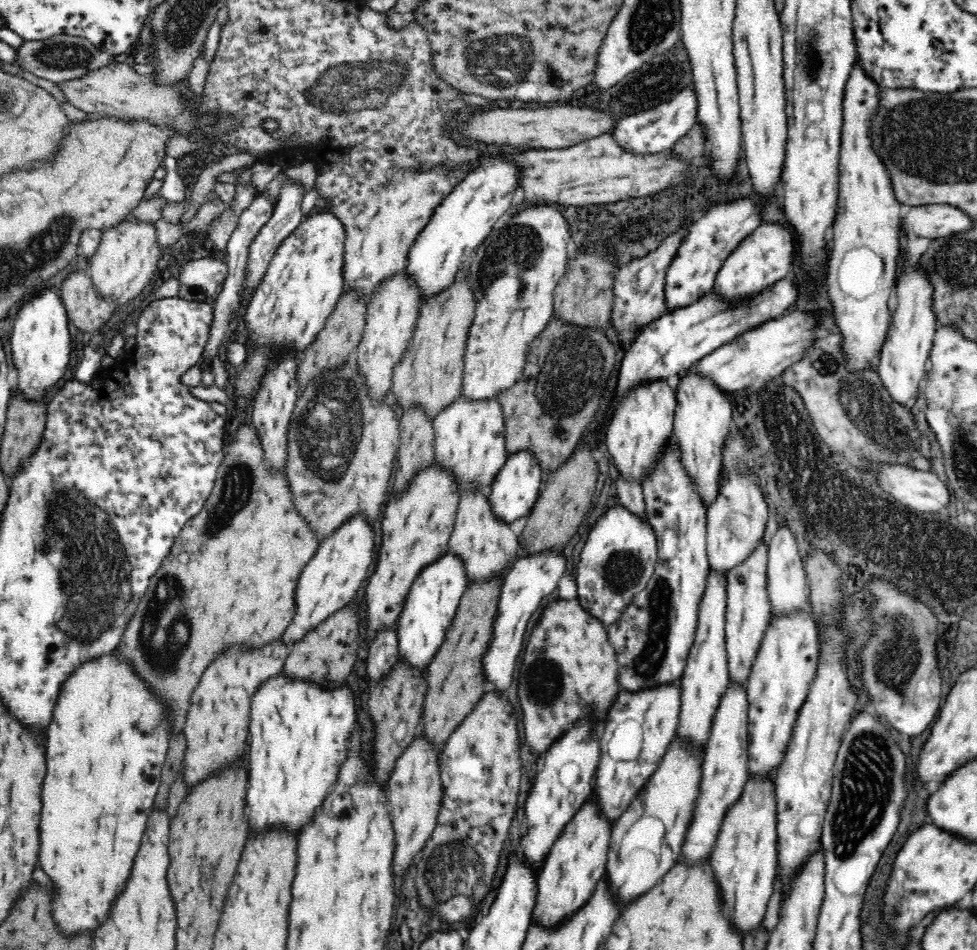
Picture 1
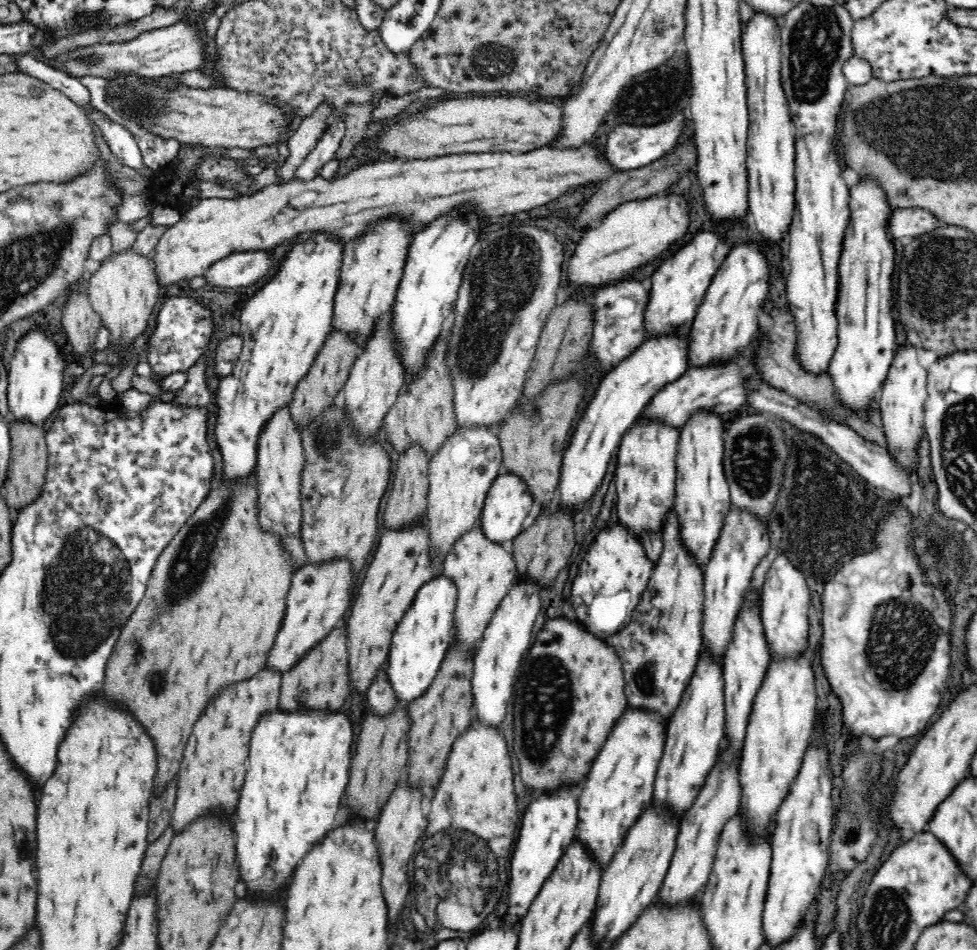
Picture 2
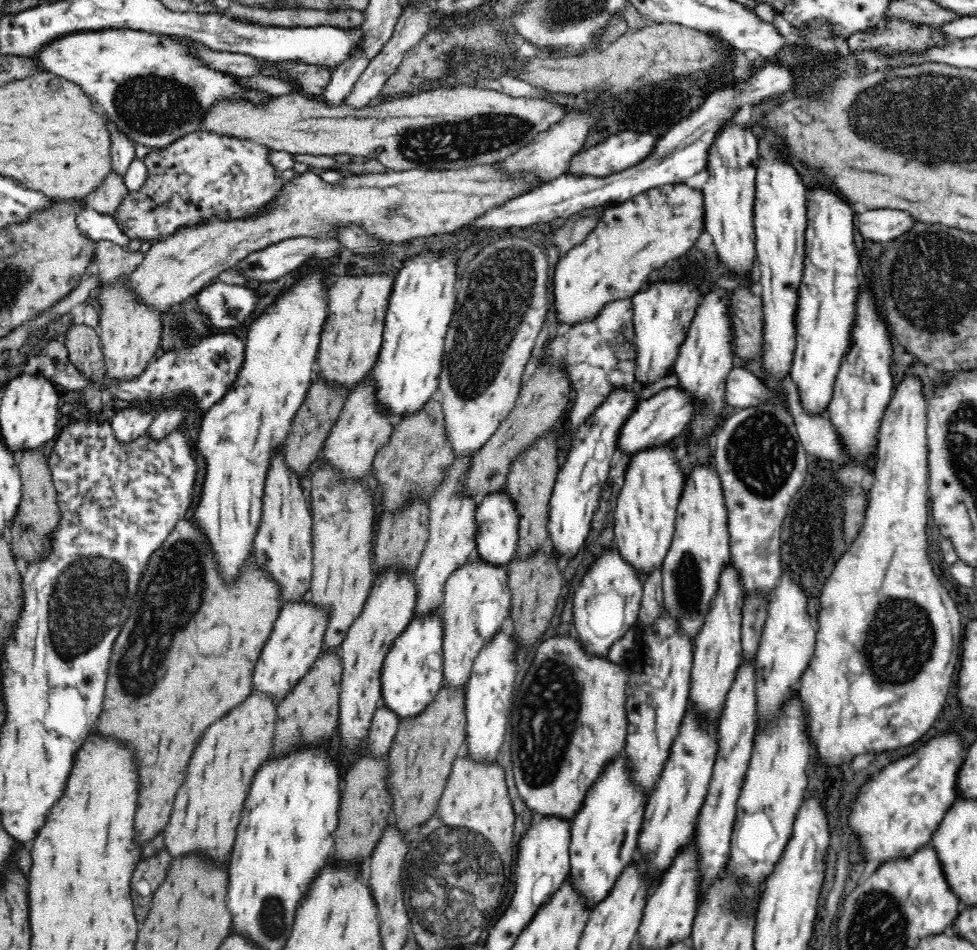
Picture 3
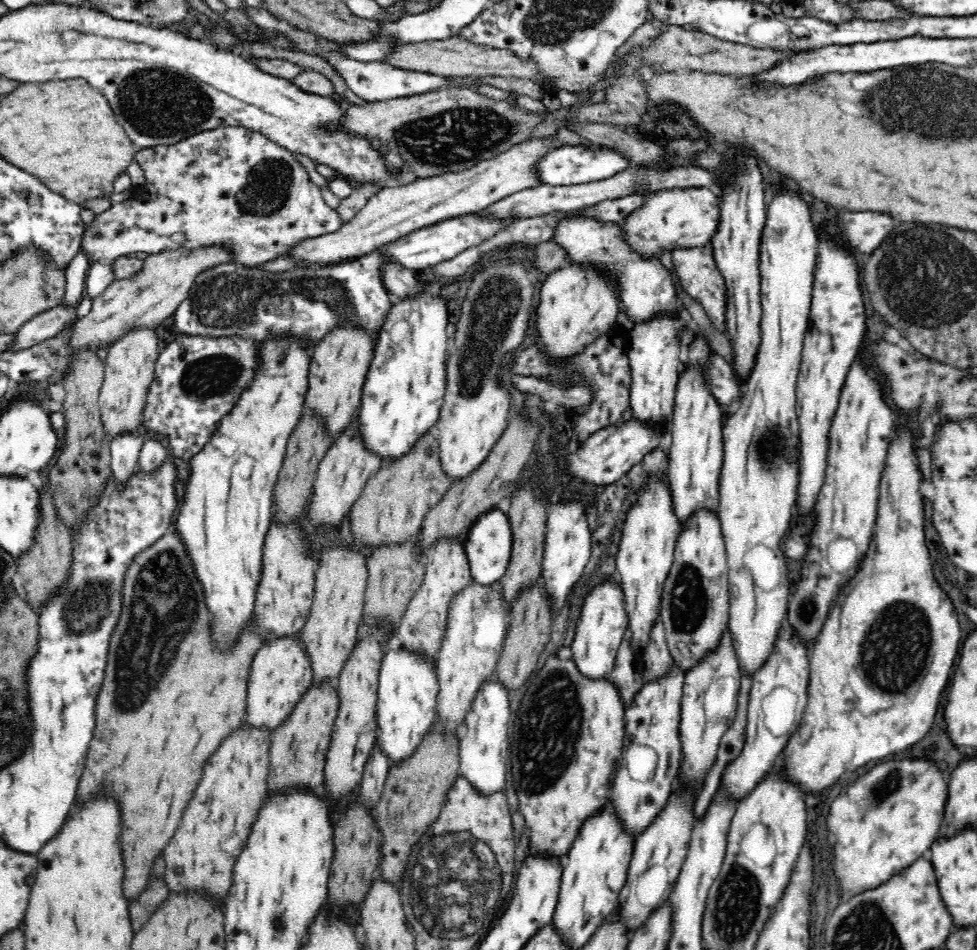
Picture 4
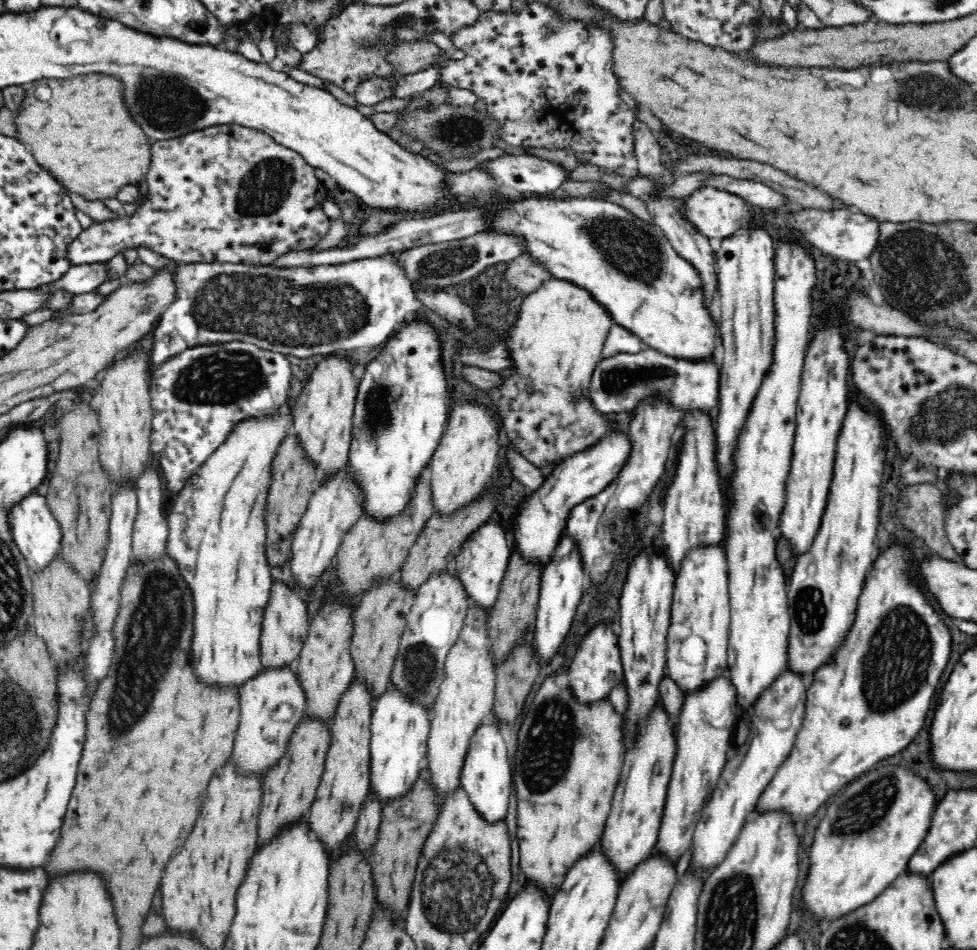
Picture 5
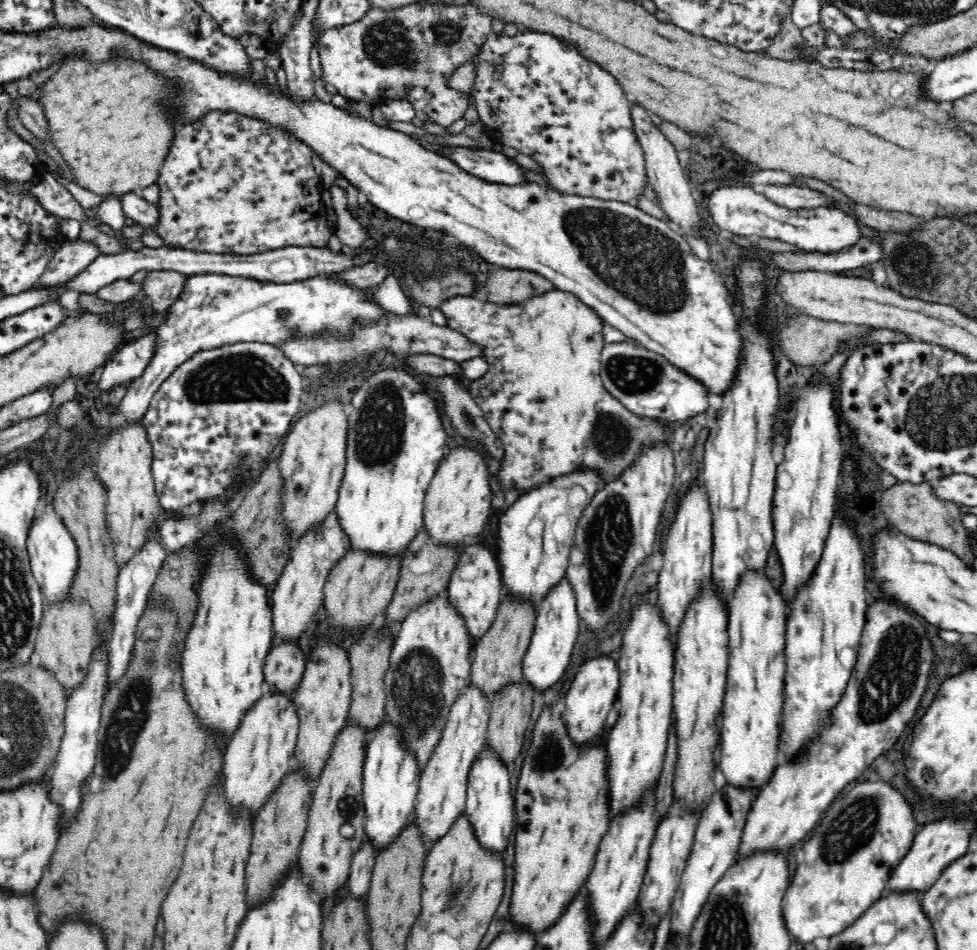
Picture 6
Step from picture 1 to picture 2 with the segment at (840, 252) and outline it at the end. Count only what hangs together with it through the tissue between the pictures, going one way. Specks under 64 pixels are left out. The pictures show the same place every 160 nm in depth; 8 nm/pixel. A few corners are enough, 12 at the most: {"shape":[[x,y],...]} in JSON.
{"shape":[[848,186],[838,344],[828,374],[852,410],[878,401],[900,340],[892,214]]}

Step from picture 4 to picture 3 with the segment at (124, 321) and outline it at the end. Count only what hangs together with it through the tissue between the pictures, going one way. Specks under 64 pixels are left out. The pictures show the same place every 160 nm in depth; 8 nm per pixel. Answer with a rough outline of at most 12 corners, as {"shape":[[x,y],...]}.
{"shape":[[301,170],[256,214],[212,214],[131,272],[161,312],[277,242],[350,225],[402,244],[550,180],[456,170]]}

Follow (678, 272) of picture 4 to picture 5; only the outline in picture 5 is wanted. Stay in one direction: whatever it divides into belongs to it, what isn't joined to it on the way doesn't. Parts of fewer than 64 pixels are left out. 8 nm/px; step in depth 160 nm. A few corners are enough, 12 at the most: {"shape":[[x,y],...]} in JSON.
{"shape":[[650,199],[647,210],[664,237],[702,281],[704,305],[718,285],[708,239],[680,215],[681,199]]}

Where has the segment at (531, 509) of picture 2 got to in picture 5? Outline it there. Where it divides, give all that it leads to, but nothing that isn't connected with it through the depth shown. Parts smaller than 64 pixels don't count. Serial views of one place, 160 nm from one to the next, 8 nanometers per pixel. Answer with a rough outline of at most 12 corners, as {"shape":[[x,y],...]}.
{"shape":[[481,524],[455,556],[471,603],[491,608],[511,552],[504,527]]}

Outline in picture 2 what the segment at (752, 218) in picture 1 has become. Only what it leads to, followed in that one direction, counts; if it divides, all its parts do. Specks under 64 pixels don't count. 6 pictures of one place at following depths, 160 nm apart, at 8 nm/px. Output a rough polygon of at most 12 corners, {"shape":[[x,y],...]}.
{"shape":[[704,228],[651,276],[648,336],[693,324],[731,251]]}

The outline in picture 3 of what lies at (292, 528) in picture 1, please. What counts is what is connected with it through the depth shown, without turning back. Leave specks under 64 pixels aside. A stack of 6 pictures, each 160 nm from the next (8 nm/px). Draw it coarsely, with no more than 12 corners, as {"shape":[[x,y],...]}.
{"shape":[[182,519],[114,642],[96,729],[136,750],[138,842],[250,696],[282,608]]}

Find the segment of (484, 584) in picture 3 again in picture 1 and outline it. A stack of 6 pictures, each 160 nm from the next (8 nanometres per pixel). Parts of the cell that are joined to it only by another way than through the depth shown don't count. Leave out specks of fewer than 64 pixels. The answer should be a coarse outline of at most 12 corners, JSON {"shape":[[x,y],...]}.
{"shape":[[488,490],[462,491],[449,551],[469,582],[500,575],[519,537]]}

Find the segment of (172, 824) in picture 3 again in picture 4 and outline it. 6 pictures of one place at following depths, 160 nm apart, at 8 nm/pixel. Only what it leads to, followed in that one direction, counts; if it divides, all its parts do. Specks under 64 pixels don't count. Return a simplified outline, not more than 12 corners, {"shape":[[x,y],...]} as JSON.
{"shape":[[272,730],[208,758],[164,848],[169,890],[225,900],[269,792]]}

